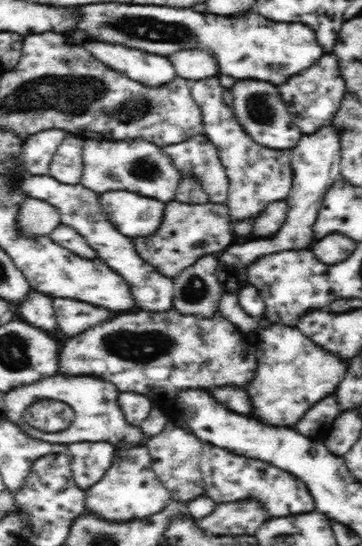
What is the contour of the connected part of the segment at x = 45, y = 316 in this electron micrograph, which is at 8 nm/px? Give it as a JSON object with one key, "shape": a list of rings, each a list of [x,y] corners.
{"shape":[[[30,291],[30,297],[26,297],[20,305],[18,311],[22,315],[24,321],[28,321],[30,325],[50,333],[50,335],[58,335],[56,331],[56,315],[52,307],[54,297],[46,297],[44,293]]]}

